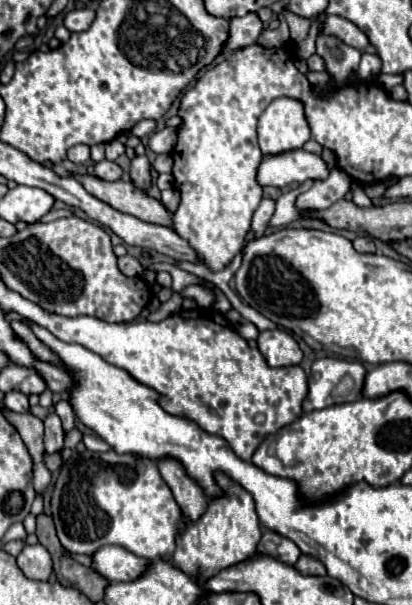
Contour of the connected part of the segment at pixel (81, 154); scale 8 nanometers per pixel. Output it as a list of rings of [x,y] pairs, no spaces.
[[[77,144],[77,146],[71,146],[67,150],[67,158],[75,164],[83,164],[83,162],[89,162],[89,146],[85,144]]]

